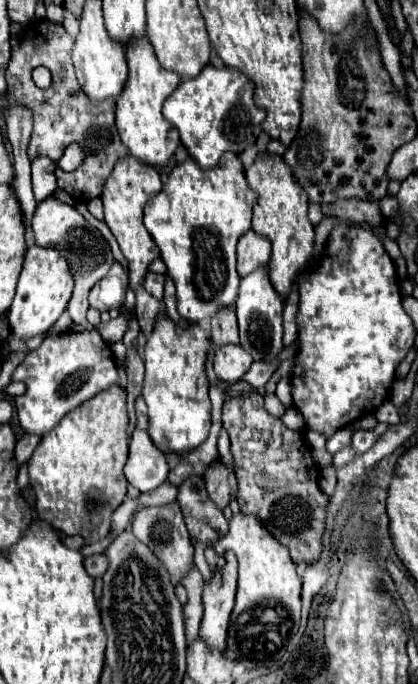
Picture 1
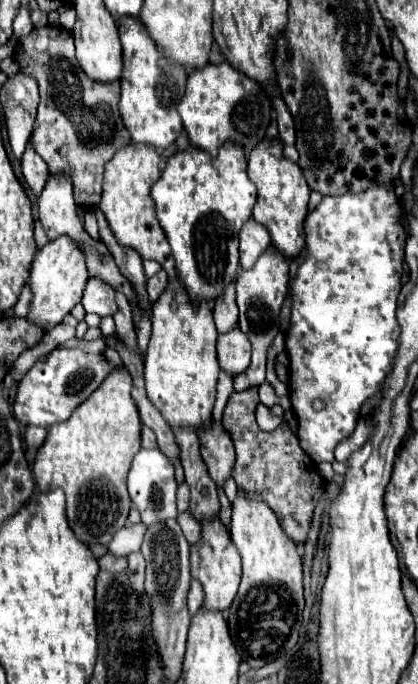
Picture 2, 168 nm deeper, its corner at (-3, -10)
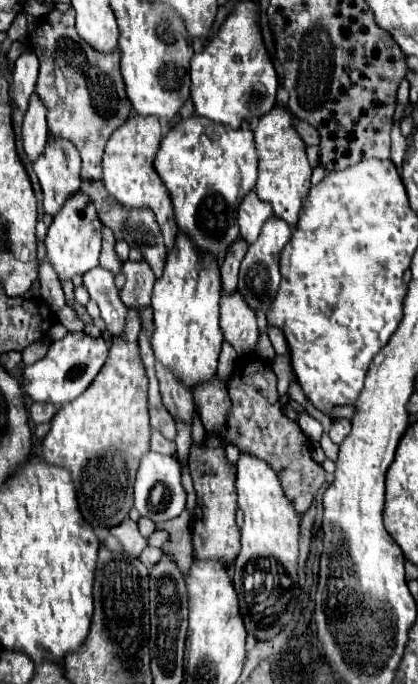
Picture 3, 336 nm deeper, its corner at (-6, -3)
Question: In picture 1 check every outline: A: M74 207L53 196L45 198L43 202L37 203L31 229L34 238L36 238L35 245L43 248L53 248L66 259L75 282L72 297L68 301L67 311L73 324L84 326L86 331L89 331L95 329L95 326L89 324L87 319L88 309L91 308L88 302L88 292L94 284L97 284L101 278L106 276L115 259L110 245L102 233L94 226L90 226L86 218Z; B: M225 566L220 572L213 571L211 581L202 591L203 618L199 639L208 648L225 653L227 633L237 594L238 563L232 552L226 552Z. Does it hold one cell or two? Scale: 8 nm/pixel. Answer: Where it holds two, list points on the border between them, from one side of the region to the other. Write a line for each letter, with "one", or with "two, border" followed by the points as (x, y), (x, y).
A: one
B: one

